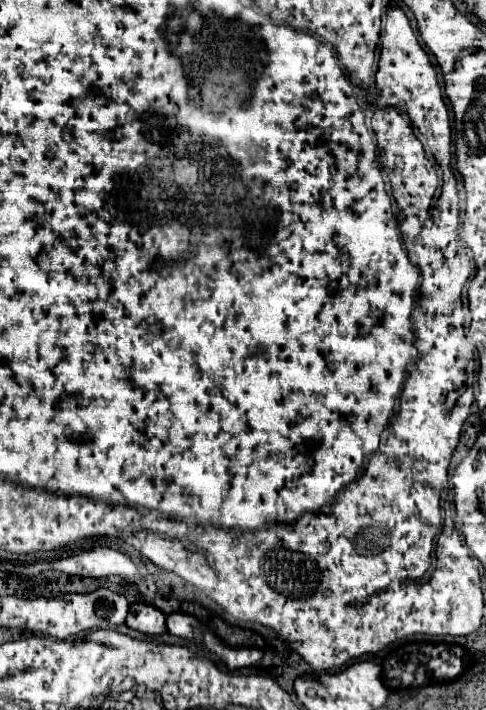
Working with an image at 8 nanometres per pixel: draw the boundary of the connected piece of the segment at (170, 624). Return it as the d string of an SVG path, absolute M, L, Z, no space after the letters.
M171 613L167 617L167 631L175 637L181 639L193 639L193 629L195 629L195 619L191 615L183 615L183 613Z

